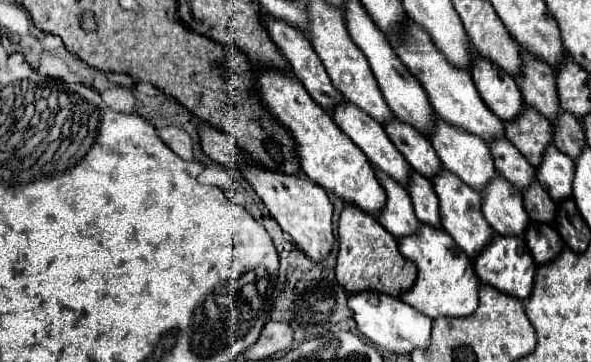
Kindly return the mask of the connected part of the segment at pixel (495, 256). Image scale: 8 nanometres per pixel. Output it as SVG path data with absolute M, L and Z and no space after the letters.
M495 236L491 244L473 260L475 272L483 284L489 284L497 288L503 294L509 294L517 300L527 300L533 292L533 280L535 280L535 270L537 264L531 260L531 252L527 252L525 240L515 240L513 236Z

